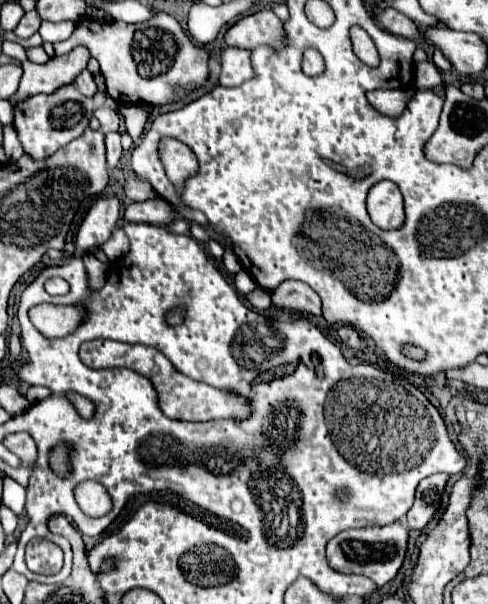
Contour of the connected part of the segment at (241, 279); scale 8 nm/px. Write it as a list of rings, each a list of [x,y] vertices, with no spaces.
[[[240,271],[240,273],[234,275],[234,287],[236,287],[238,293],[246,295],[246,293],[254,291],[254,281],[252,281],[252,277],[246,271]]]

